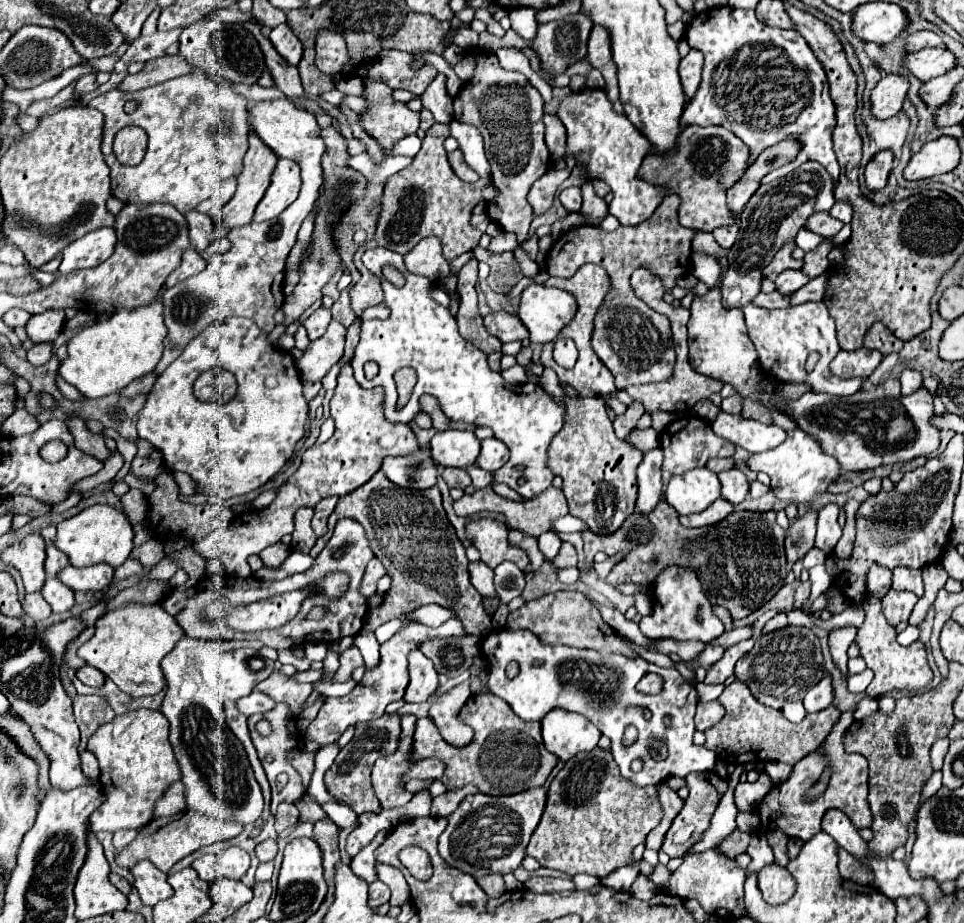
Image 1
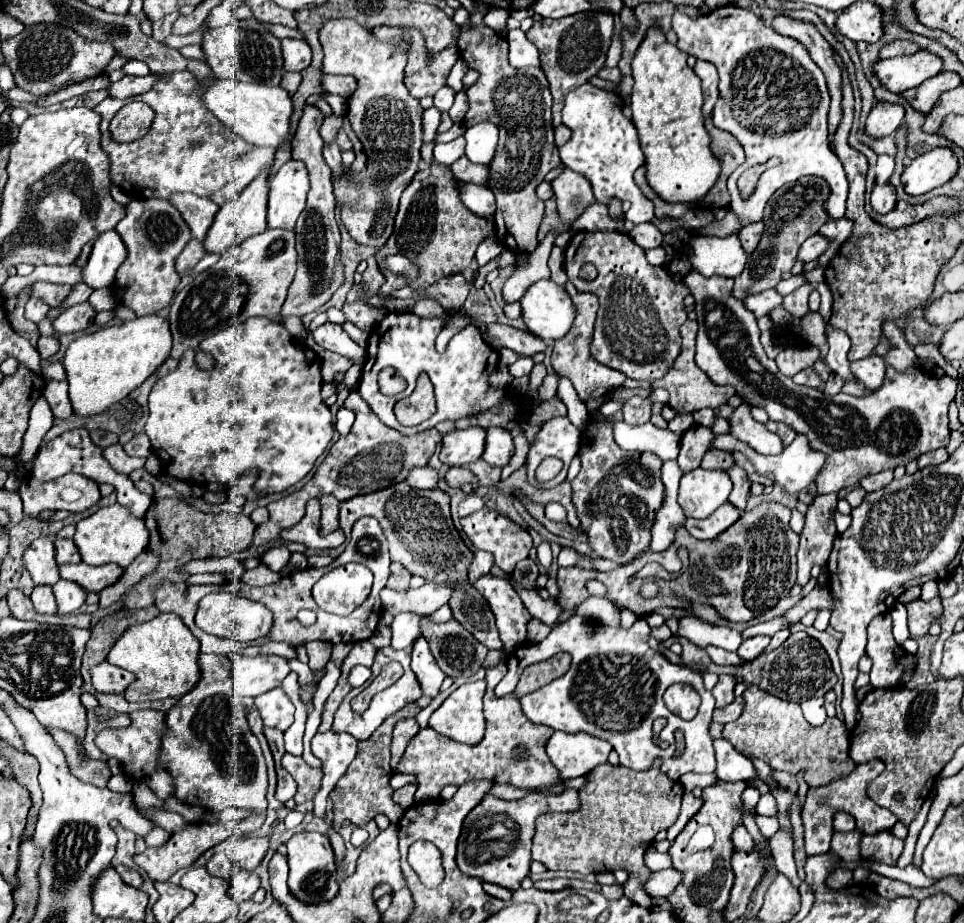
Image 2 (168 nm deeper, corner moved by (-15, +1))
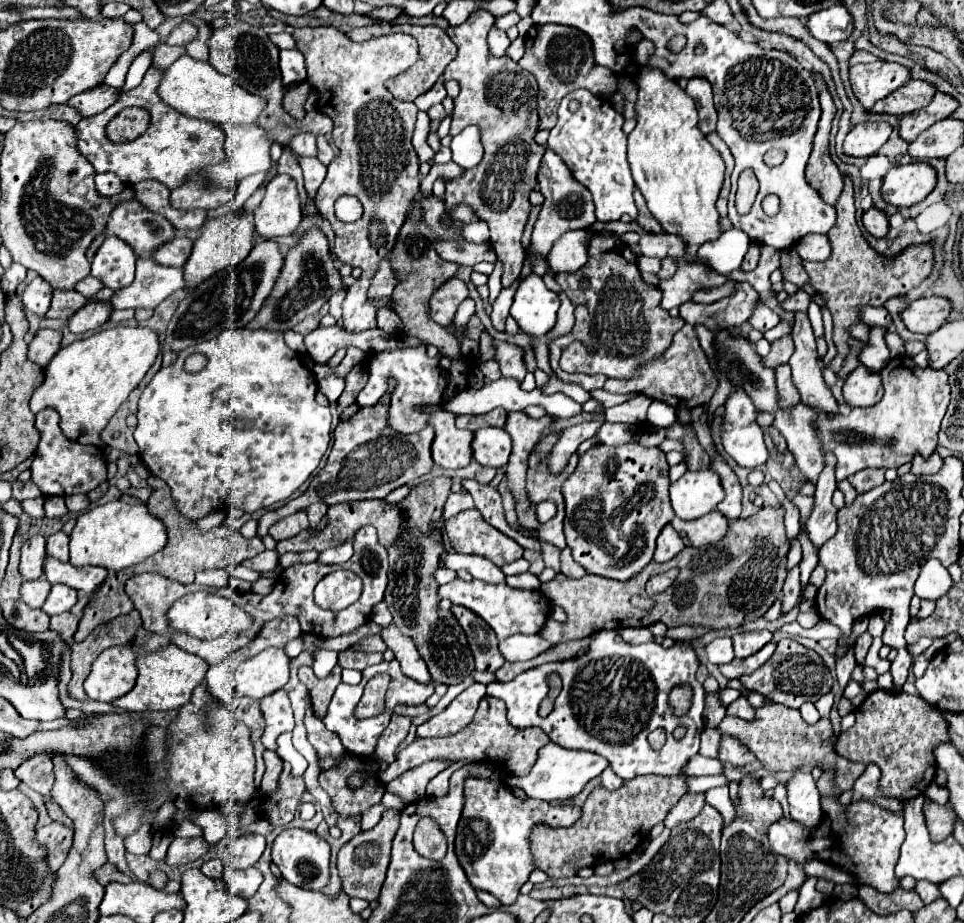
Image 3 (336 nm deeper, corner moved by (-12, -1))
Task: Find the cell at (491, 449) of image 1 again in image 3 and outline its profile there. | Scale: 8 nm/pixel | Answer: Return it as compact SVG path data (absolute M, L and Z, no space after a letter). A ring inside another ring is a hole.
M479 428L471 442L473 456L479 464L501 468L509 460L511 440L503 428Z

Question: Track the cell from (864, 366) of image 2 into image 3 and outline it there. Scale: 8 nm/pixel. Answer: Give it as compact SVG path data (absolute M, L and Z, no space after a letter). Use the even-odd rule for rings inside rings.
M861 366L855 368L843 384L843 398L845 404L851 408L867 408L877 404L883 398L883 386L879 374L863 370Z

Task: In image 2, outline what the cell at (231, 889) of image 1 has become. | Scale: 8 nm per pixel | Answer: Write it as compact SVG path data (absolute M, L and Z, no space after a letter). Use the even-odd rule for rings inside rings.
M234 872L230 878L230 887L228 895L232 896L236 902L244 902L244 900L252 900L252 896L256 894L256 890L260 888L260 878L256 872L248 874L248 872Z

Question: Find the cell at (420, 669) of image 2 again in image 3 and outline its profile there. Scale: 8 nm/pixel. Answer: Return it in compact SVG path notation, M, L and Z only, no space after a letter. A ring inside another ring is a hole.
M389 624L389 626L381 626L381 638L383 642L387 644L387 648L391 648L395 652L395 658L399 660L401 664L401 670L405 676L421 682L421 684L427 684L431 680L427 668L425 668L425 662L421 660L413 640L409 640L407 636L403 636L395 624Z

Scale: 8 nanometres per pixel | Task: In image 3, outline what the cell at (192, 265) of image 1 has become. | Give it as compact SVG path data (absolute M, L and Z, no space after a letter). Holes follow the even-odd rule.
M179 236L179 238L169 240L169 244L161 244L159 248L155 248L151 252L151 258L163 266L183 268L183 264L187 262L187 258L191 254L191 248L193 248L193 242L189 238Z

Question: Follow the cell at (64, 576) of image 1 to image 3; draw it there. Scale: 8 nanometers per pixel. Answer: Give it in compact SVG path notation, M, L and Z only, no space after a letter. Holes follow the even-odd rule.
M45 556L43 572L51 584L65 584L69 588L83 590L89 594L107 578L107 570L101 566L77 568L69 562L61 562L61 560L55 560L51 556Z

